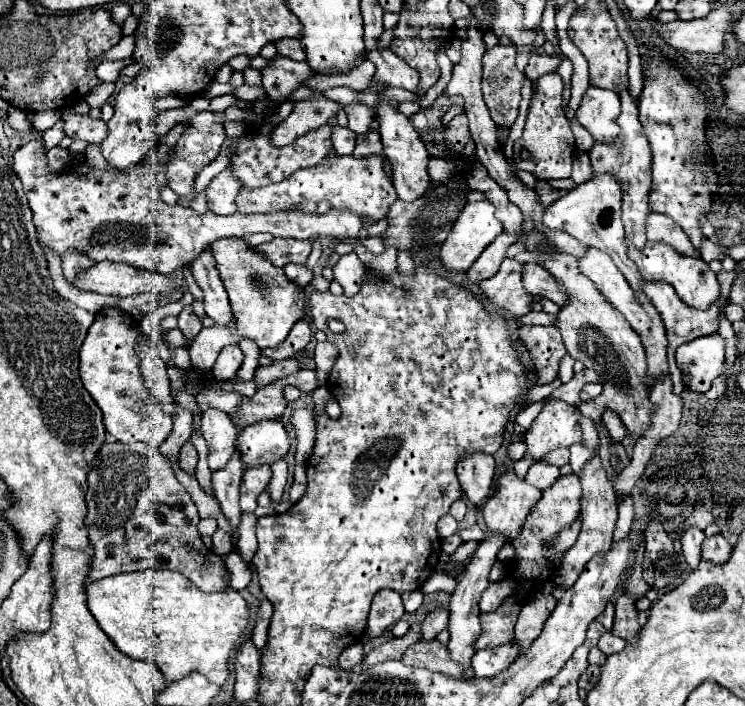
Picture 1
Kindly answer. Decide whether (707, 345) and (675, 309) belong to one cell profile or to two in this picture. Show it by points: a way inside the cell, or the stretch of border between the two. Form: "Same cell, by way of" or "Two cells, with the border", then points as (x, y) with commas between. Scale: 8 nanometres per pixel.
Two cells, with the border (687, 388), (683, 383), (683, 373), (678, 368), (675, 357), (678, 346), (690, 343), (692, 340), (697, 340), (702, 336), (717, 333)

